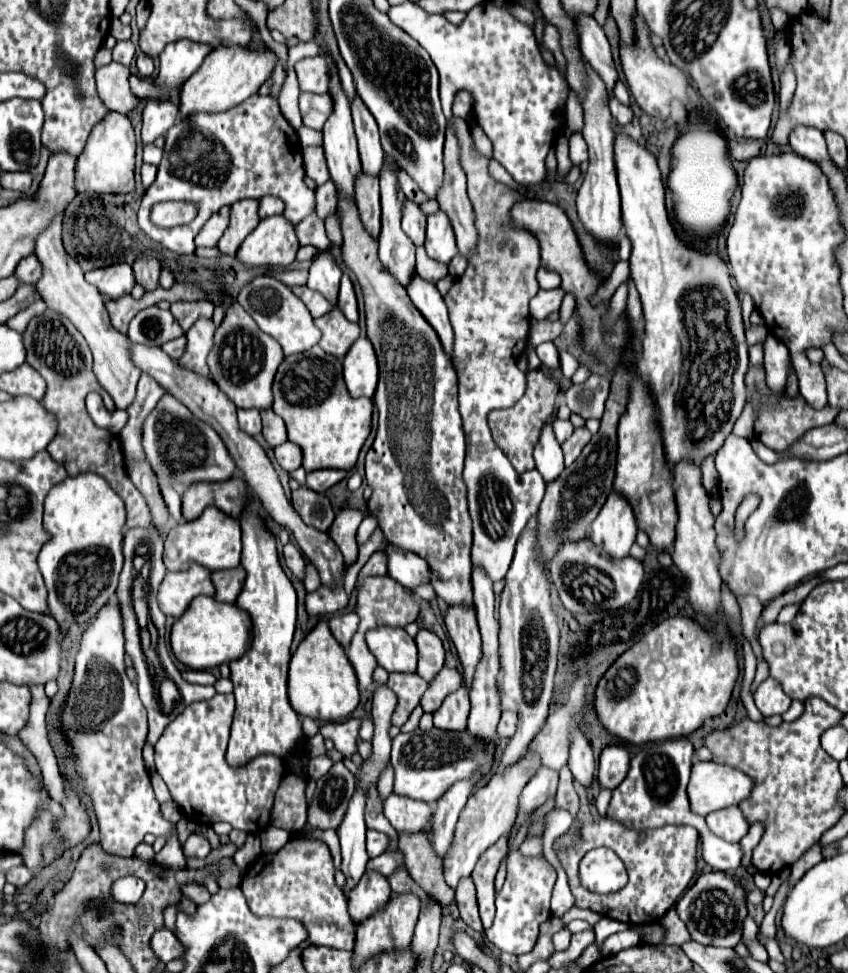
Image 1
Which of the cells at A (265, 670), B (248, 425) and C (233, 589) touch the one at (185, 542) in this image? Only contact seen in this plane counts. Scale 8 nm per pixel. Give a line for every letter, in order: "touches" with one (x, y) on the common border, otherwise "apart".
A: touches (240, 540)
B: apart
C: touches (225, 569)

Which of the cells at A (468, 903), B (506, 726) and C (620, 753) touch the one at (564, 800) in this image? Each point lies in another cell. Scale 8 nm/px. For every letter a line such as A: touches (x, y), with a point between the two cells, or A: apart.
A: apart
B: apart
C: apart

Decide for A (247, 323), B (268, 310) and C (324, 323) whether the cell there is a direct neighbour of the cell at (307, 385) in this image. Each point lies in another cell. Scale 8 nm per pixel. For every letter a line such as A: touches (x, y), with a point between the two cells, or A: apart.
A: touches (273, 380)
B: touches (302, 351)
C: touches (329, 353)

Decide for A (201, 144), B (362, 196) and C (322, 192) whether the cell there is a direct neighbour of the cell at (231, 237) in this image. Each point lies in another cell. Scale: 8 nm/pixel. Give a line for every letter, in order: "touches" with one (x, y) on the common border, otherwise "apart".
A: touches (244, 199)
B: apart
C: apart

